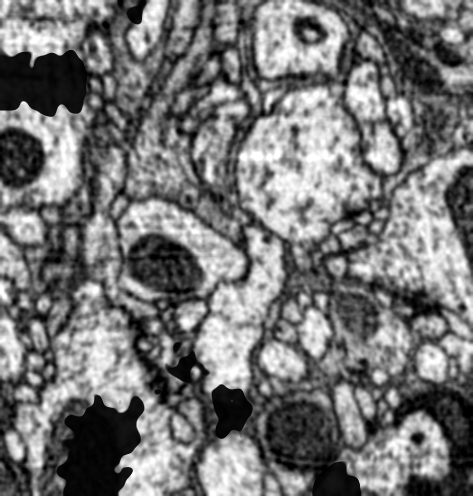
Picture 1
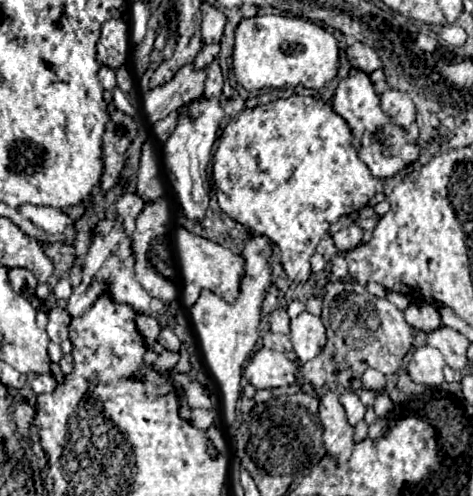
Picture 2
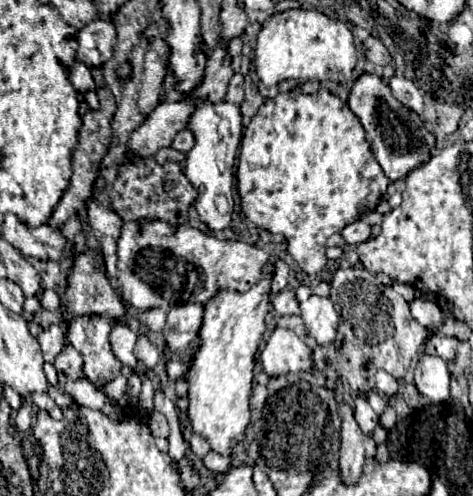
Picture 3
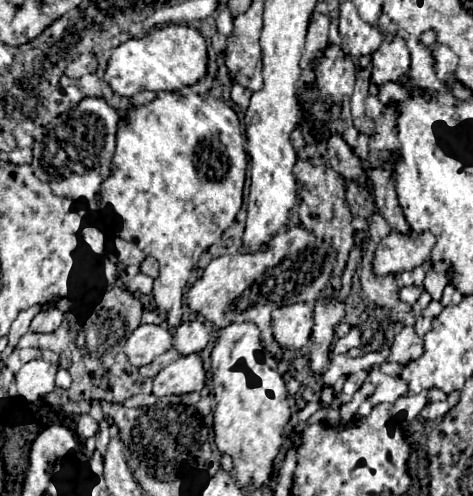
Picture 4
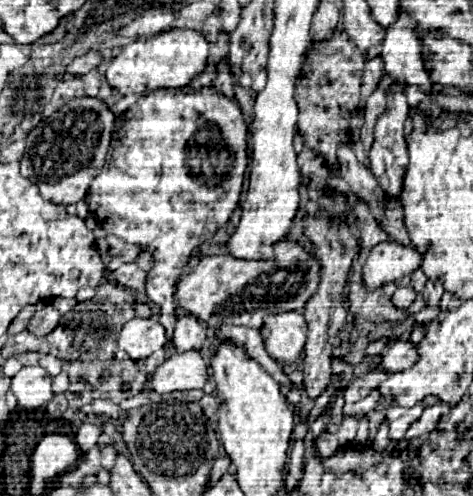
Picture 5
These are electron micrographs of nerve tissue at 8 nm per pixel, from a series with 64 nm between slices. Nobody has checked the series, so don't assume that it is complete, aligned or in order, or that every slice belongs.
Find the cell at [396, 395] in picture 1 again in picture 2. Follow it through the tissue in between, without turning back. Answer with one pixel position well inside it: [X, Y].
[383, 405]

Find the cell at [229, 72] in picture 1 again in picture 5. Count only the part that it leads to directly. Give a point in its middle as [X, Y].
[245, 97]

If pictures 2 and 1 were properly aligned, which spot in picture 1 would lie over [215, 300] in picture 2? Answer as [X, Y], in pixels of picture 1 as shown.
[229, 295]

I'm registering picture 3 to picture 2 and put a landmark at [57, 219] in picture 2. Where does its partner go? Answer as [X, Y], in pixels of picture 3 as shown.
[30, 224]

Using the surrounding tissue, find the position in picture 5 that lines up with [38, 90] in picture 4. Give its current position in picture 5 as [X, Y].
[43, 84]

